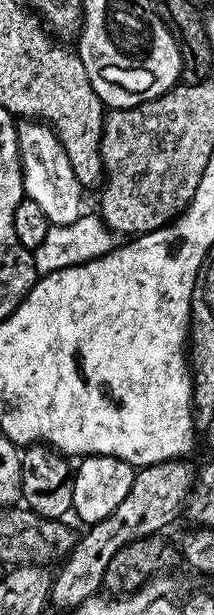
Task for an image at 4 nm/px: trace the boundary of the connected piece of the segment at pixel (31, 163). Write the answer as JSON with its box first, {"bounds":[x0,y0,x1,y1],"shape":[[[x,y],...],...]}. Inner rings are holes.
{"bounds":[17,121,84,226],"shape":[[[22,121],[17,124],[17,129],[25,198],[40,205],[40,210],[44,212],[44,217],[48,217],[50,224],[66,226],[76,221],[84,211],[82,207],[84,189],[76,181],[72,165],[68,165],[64,145],[58,140],[53,129],[41,121]]]}

